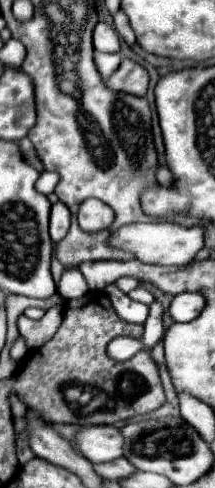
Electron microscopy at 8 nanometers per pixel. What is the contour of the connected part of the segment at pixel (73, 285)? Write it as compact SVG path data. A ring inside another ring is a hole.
M71 268L71 270L65 270L65 272L63 272L57 292L59 292L65 300L81 298L81 296L87 292L87 282L85 282L83 274L81 274L77 268Z

